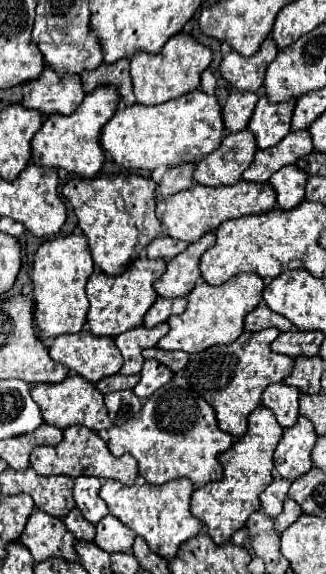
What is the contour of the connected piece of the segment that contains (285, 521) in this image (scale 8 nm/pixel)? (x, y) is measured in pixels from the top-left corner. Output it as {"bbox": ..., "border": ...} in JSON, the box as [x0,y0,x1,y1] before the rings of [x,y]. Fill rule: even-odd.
{"bbox":[275,500,301,534],"border":[[[285,500],[285,506],[283,506],[283,512],[279,514],[279,518],[275,520],[275,530],[281,534],[285,528],[289,528],[297,518],[301,516],[301,506],[297,506],[297,502],[293,500]]]}

